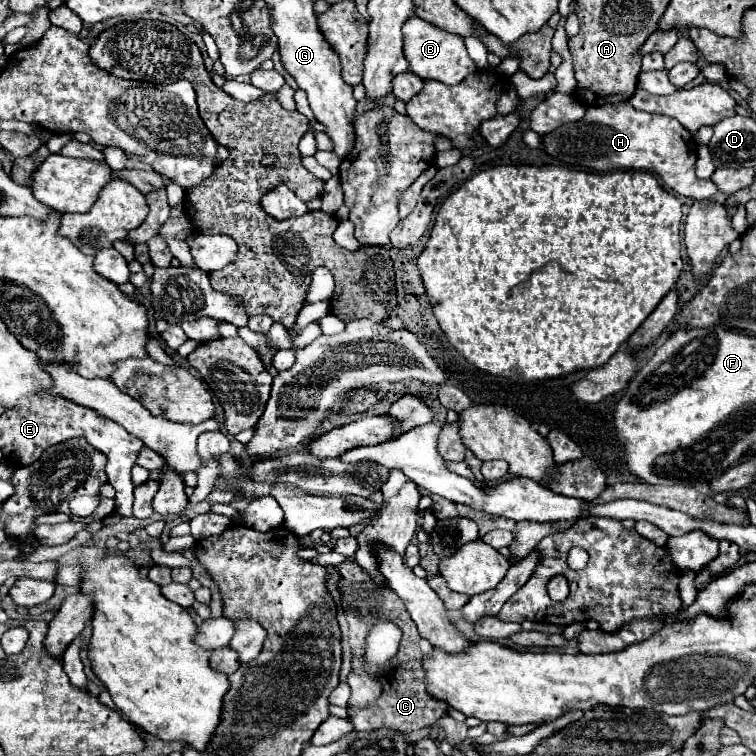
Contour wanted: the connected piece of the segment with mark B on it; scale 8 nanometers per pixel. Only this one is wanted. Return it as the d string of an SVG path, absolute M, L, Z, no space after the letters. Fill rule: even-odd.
M410 17L404 27L404 55L410 63L410 69L422 77L422 79L434 79L446 85L460 83L468 73L476 71L476 63L468 57L464 39L456 33L448 33L428 21L422 21L420 17Z

